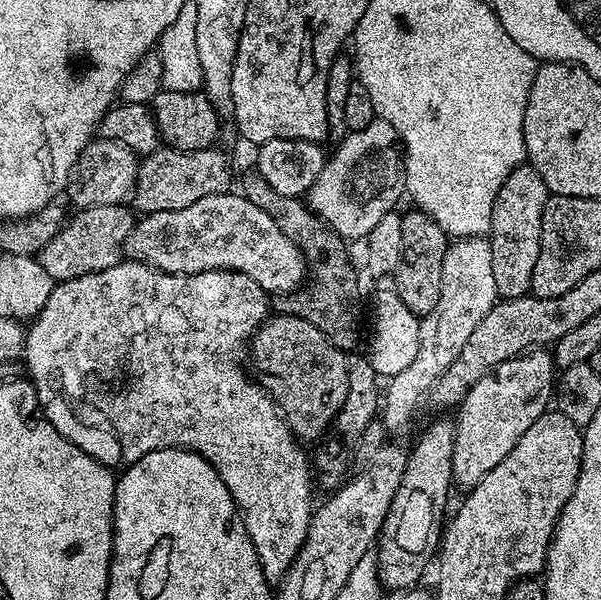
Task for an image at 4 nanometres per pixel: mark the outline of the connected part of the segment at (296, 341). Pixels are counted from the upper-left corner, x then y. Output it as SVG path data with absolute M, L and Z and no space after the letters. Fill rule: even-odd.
M278 312L279 315L270 316L257 328L255 336L247 349L247 361L257 368L255 380L268 393L269 398L281 411L285 424L298 442L313 441L316 437L326 436L325 428L336 422L337 412L343 407L347 399L347 383L349 382L349 363L346 354L337 349L307 319L298 317L296 313Z

